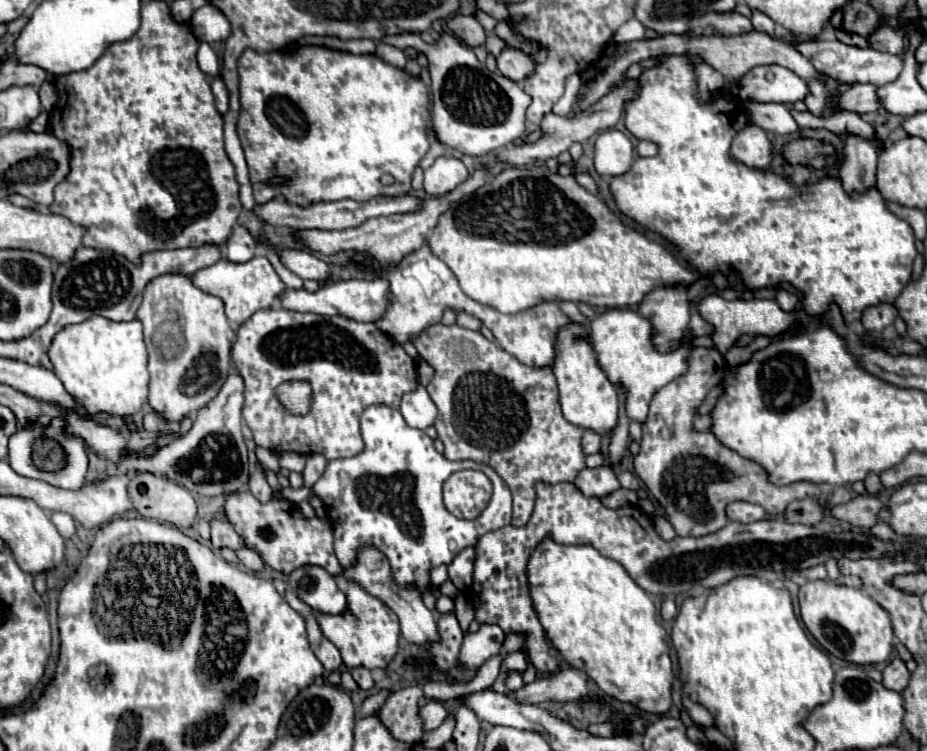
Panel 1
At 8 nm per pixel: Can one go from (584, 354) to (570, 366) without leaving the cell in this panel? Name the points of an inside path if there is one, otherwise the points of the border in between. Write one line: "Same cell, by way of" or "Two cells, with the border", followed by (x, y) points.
Same cell, by way of (579, 364)

